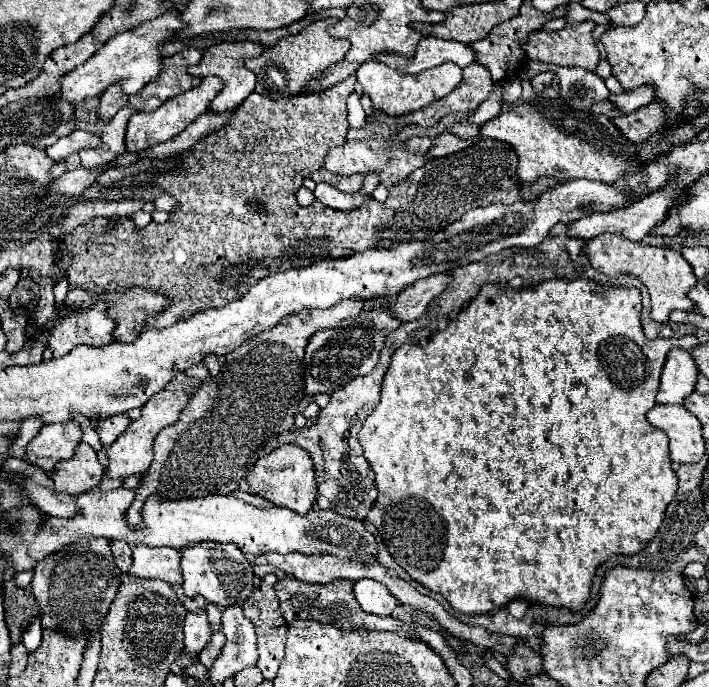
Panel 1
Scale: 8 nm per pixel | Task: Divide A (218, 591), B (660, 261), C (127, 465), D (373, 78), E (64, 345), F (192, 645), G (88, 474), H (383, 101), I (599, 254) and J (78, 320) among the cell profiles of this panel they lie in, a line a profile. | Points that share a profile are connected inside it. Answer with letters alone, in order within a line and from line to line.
A
B I
C
D H
E J
F
G

